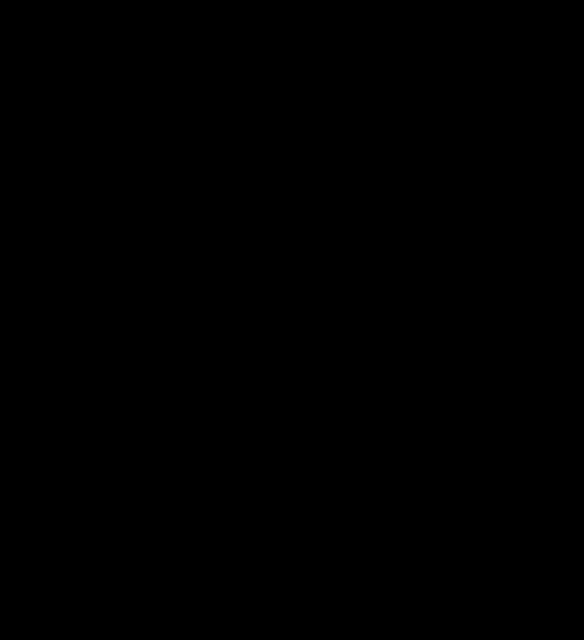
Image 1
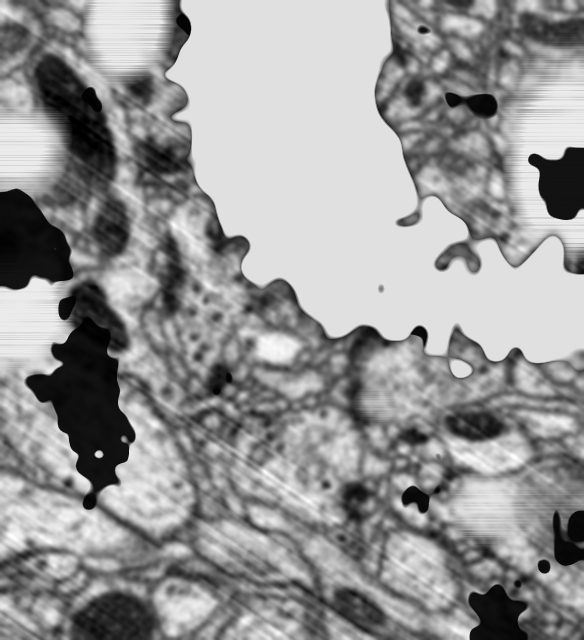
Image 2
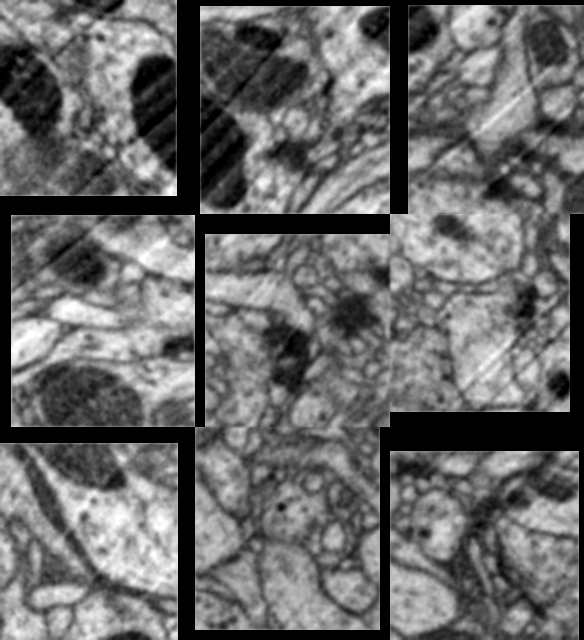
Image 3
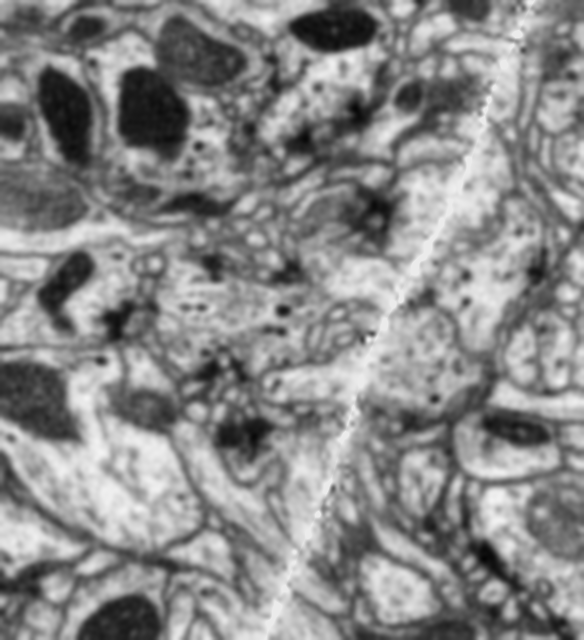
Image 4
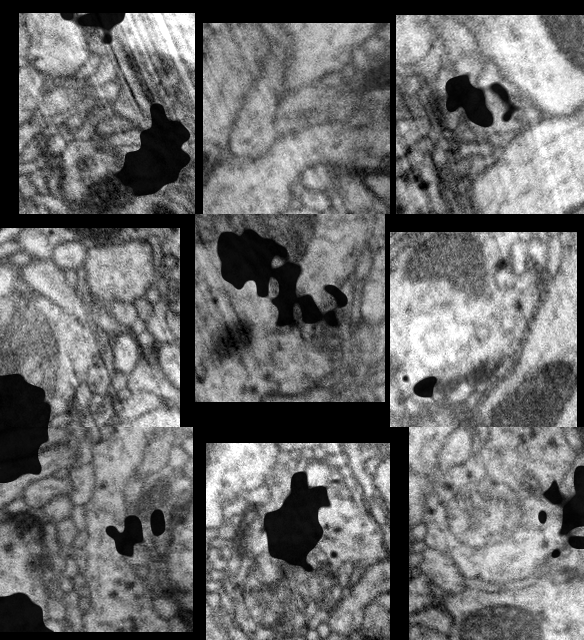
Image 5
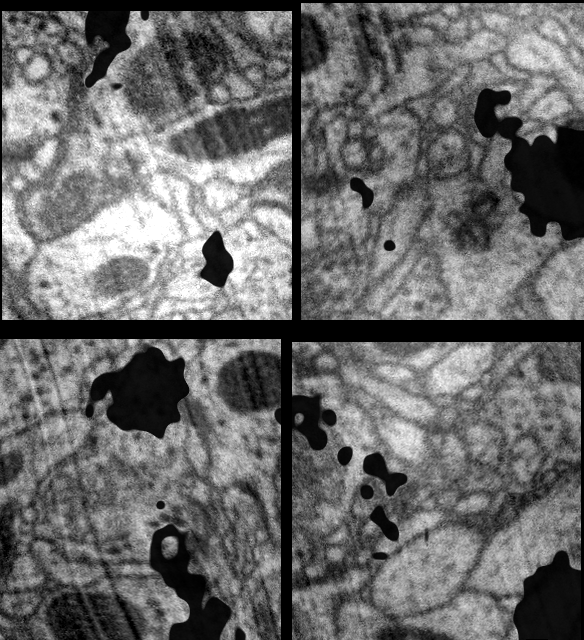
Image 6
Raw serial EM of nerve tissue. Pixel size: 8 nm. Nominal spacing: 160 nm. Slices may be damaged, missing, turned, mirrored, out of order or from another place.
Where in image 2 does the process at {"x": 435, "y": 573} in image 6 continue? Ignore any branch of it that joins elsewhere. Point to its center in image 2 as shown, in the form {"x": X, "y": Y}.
{"x": 413, "y": 564}

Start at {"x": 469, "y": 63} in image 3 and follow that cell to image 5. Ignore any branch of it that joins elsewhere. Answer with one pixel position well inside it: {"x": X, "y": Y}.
{"x": 38, "y": 494}

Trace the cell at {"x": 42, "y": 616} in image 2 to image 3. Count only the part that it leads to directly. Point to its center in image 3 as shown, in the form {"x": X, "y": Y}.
{"x": 23, "y": 631}

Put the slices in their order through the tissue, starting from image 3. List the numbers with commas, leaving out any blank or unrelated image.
3, 4, 2, 5, 6

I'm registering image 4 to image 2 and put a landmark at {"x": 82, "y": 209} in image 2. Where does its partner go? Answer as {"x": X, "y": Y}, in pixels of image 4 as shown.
{"x": 59, "y": 229}

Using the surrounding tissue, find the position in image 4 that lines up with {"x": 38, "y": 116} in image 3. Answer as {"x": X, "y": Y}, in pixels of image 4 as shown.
{"x": 17, "y": 153}

